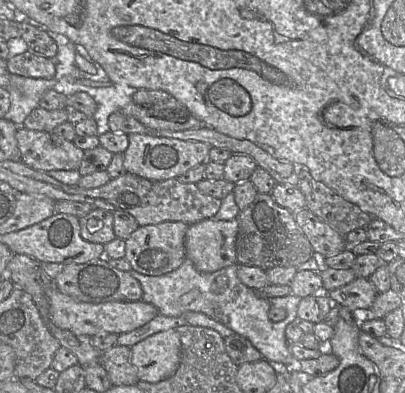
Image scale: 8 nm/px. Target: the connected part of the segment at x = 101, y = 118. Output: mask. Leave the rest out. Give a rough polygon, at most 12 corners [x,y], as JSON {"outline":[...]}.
{"outline":[[120,84],[87,88],[96,102],[99,133],[109,132],[109,117],[134,103],[137,88]]}

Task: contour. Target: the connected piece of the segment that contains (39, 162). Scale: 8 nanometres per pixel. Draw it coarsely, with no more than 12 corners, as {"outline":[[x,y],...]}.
{"outline":[[19,126],[19,160],[42,172],[77,170],[84,151]]}

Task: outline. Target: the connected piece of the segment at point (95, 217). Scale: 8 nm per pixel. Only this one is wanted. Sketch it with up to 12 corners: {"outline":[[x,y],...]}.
{"outline":[[111,211],[79,217],[81,237],[105,245],[116,238]]}

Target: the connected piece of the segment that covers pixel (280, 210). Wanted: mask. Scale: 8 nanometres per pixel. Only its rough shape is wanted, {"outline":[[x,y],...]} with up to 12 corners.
{"outline":[[258,193],[236,220],[237,265],[296,267],[315,251],[294,212]]}

